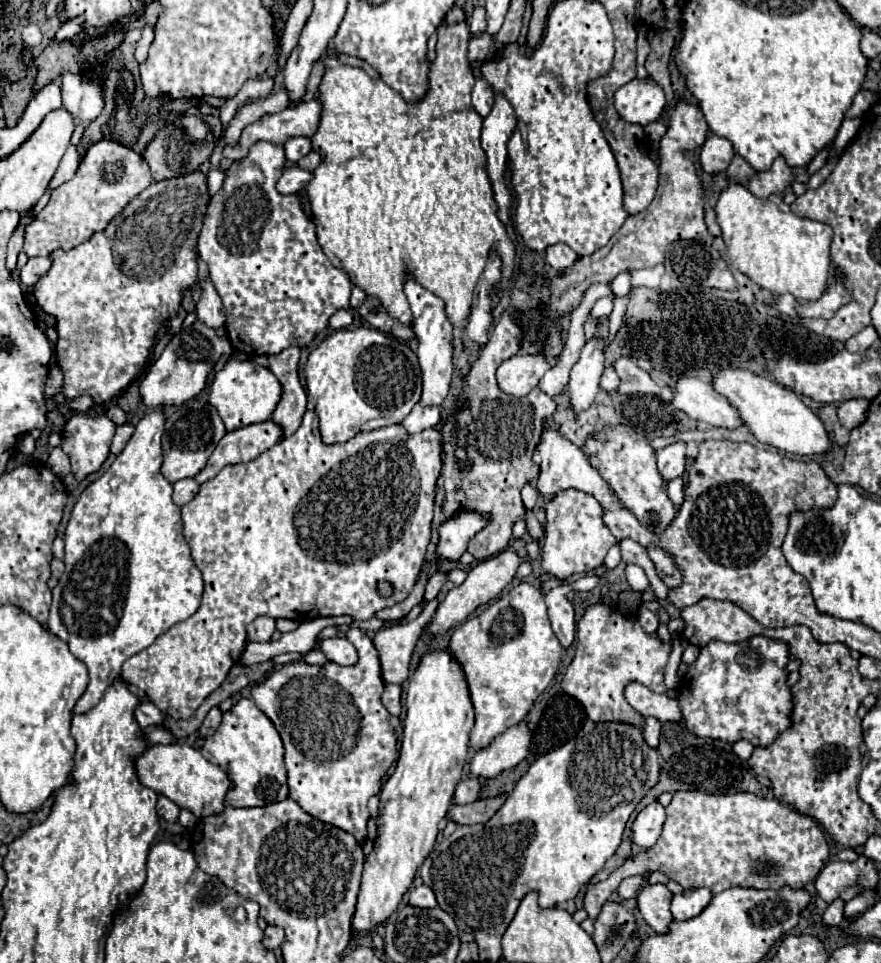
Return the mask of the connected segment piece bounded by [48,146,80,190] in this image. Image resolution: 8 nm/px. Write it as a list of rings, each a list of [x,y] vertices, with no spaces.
[[[70,146],[70,148],[66,150],[66,154],[64,154],[64,158],[62,158],[62,162],[60,162],[58,170],[56,170],[56,174],[54,174],[54,178],[50,180],[48,188],[50,188],[50,190],[54,190],[56,186],[62,186],[64,182],[72,180],[72,178],[74,178],[74,174],[76,174],[78,164],[80,164],[80,160],[78,160],[76,146]]]

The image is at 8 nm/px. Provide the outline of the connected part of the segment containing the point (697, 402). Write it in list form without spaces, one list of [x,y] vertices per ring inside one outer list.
[[[678,378],[674,392],[676,394],[672,406],[688,414],[692,420],[730,430],[738,430],[744,426],[740,412],[722,394],[716,394],[716,390],[710,384],[698,378]]]

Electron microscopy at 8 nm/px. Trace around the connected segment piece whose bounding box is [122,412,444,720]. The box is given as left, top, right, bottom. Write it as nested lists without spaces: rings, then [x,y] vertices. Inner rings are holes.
[[[306,412],[300,428],[292,436],[284,438],[280,444],[276,444],[274,448],[270,448],[268,452],[258,456],[256,460],[246,462],[246,464],[224,466],[222,472],[214,480],[204,482],[200,486],[198,496],[182,508],[184,538],[190,544],[192,558],[204,576],[202,606],[198,608],[198,612],[194,616],[190,616],[184,622],[178,622],[166,634],[156,638],[156,642],[152,646],[148,646],[142,652],[138,652],[136,656],[128,658],[122,666],[124,680],[128,680],[130,684],[134,684],[142,692],[146,692],[148,700],[162,712],[170,714],[174,720],[182,720],[182,718],[186,720],[186,718],[194,716],[198,706],[216,688],[220,688],[220,684],[228,676],[230,668],[242,656],[244,644],[246,644],[246,626],[250,622],[254,622],[256,618],[272,616],[274,620],[290,618],[296,622],[308,622],[308,620],[314,620],[320,616],[344,616],[346,614],[358,622],[358,620],[370,620],[376,616],[378,610],[384,610],[384,608],[394,606],[396,602],[402,602],[416,584],[422,562],[426,558],[426,548],[430,544],[430,524],[432,524],[432,512],[434,512],[436,480],[442,472],[442,454],[444,454],[442,444],[444,444],[444,440],[442,440],[442,432],[438,428],[428,428],[428,430],[422,430],[420,434],[408,434],[408,430],[404,430],[402,424],[394,424],[394,426],[382,426],[382,428],[376,428],[370,432],[360,432],[346,444],[326,446],[320,438],[316,414]],[[382,580],[392,584],[394,590],[390,596],[380,596],[378,582],[382,582]]]

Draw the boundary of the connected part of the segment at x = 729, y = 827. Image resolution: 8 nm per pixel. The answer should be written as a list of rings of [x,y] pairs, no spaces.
[[[692,790],[674,792],[670,806],[666,806],[666,816],[664,830],[650,850],[628,858],[604,882],[588,886],[584,910],[590,920],[598,918],[604,902],[612,900],[612,894],[624,878],[646,870],[664,872],[682,888],[704,886],[712,894],[732,886],[766,890],[790,884],[792,888],[802,888],[818,876],[830,856],[826,836],[812,818],[796,812],[788,804],[758,798],[748,792],[726,796]]]

